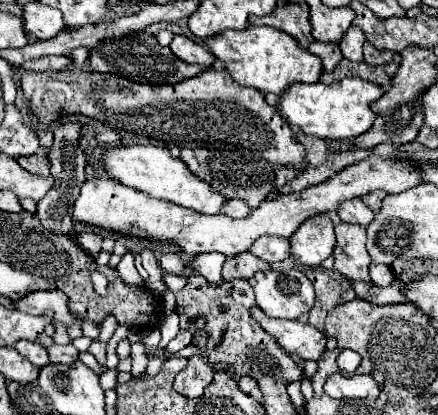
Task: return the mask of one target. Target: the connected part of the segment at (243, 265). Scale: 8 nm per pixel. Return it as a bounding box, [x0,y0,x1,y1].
[224,252,270,280]

